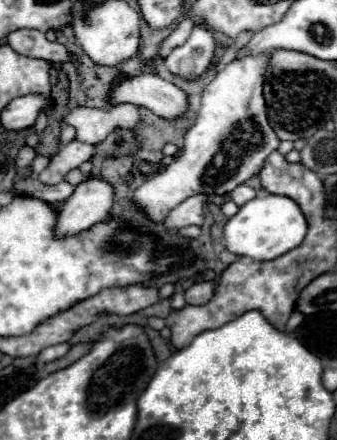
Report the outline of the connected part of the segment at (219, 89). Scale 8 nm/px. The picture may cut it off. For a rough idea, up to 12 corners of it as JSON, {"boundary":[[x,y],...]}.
{"boundary":[[265,53],[203,89],[183,155],[135,189],[153,223],[191,195],[231,193],[279,139]]}

